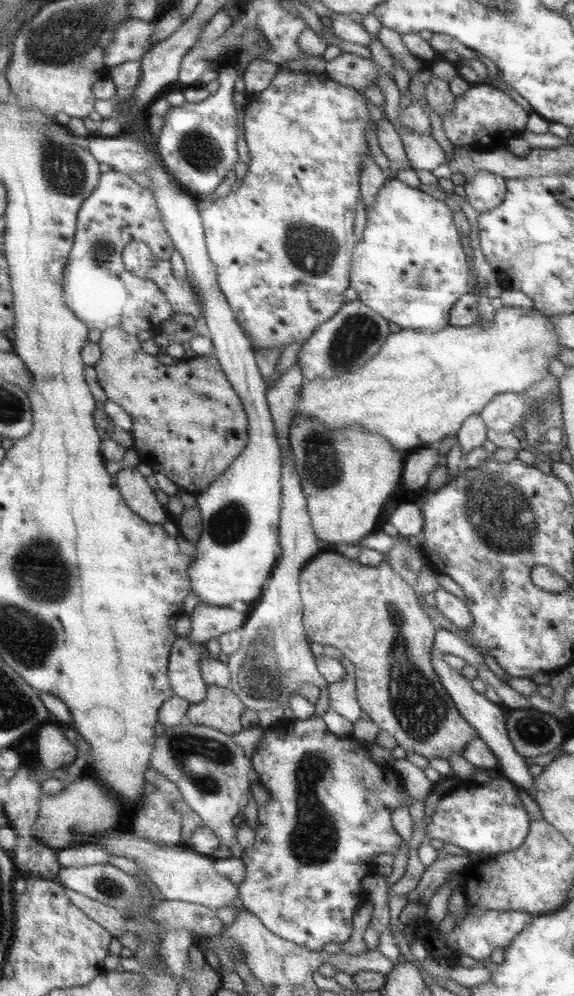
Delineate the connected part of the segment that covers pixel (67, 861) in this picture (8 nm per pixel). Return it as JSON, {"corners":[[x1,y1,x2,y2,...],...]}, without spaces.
{"corners":[[81,844,60,848,57,852,59,863,64,868,82,868,90,864,106,864,113,859,113,854,96,844]]}

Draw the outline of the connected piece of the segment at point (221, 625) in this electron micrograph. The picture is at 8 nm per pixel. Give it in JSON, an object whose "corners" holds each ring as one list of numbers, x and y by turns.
{"corners":[[200,601,190,619,191,631,186,637,193,643,206,644,212,638,240,628,247,615,229,606,216,606]]}

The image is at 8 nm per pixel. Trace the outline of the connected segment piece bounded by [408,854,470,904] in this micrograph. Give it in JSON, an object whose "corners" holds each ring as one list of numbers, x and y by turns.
{"corners":[[451,854,434,861,425,868,418,886,408,893,408,901,410,903,427,904,434,896,436,889,439,889,449,878,452,870,461,873,469,863,468,856,452,856]]}

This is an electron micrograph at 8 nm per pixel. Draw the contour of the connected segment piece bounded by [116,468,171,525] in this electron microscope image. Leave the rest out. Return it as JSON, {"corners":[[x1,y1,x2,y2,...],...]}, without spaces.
{"corners":[[122,468,116,482,124,502,146,522,162,525,171,518,166,507,156,499,155,489,137,468]]}

